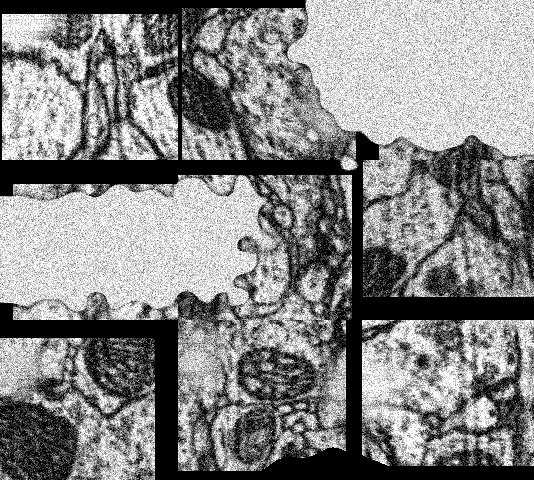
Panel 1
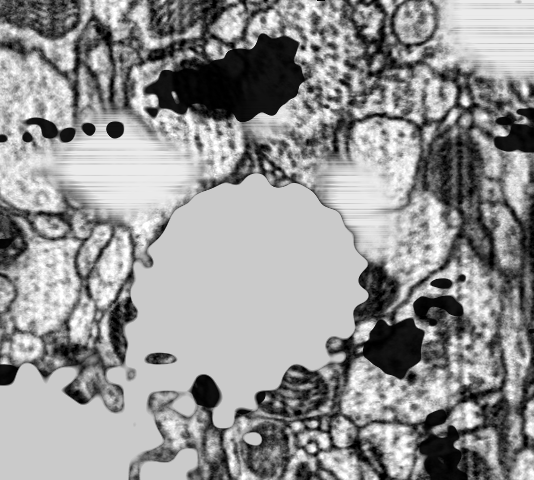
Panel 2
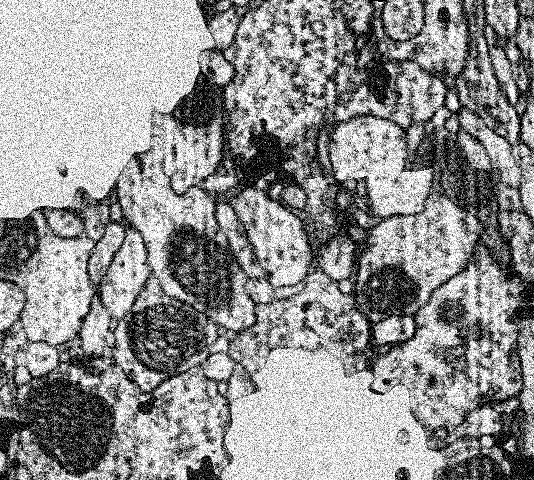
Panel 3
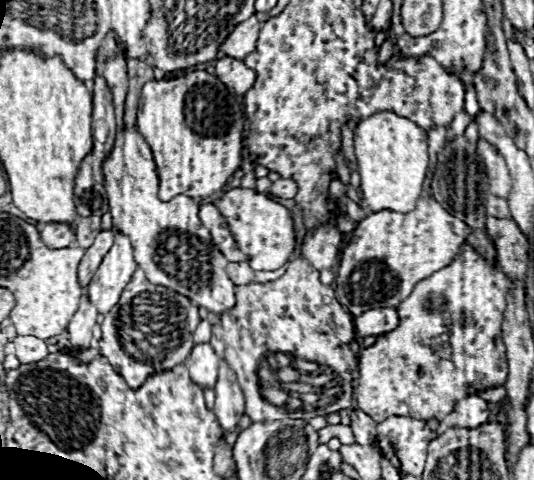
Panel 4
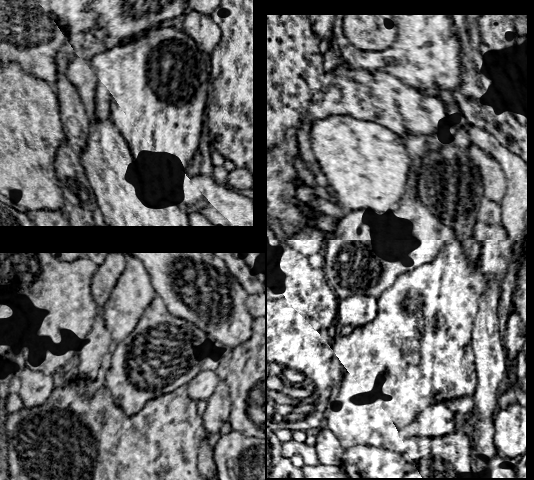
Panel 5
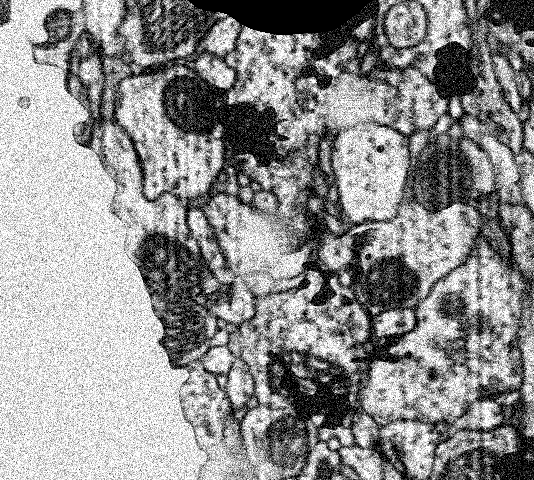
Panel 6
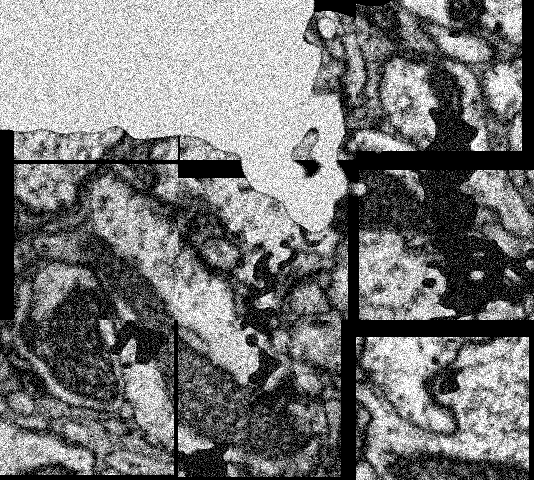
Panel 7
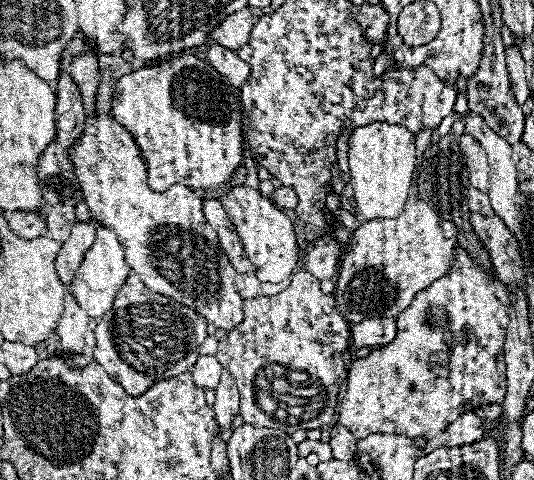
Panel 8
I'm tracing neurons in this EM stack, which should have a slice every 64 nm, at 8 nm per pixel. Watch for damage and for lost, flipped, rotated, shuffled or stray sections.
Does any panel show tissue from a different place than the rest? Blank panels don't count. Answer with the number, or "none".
7

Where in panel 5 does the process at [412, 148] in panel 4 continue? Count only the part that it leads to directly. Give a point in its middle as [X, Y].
[360, 153]

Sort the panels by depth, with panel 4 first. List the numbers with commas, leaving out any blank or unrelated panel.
4, 6, 3, 1, 2, 8, 5

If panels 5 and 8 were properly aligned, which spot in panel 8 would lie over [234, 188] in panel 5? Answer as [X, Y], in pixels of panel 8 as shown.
[277, 205]

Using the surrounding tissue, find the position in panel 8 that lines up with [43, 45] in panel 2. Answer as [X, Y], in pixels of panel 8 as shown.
[26, 57]

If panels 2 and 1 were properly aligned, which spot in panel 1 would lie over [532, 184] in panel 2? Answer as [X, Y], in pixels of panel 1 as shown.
[529, 164]

